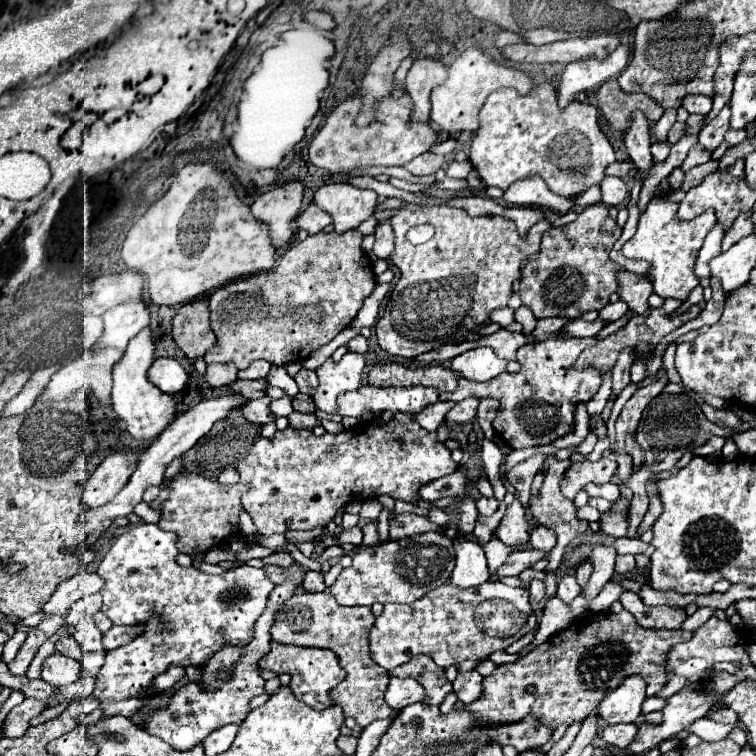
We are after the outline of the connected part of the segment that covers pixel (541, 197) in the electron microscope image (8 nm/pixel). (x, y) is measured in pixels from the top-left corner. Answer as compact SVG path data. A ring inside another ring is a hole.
M528 178L528 182L516 182L504 192L504 200L516 206L540 206L566 214L572 208L574 198L560 198L552 194L542 178Z

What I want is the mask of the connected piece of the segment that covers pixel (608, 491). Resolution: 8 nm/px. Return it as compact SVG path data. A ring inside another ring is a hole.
M610 482L605 484L589 483L586 486L589 497L601 497L610 502L615 502L620 496L619 486Z

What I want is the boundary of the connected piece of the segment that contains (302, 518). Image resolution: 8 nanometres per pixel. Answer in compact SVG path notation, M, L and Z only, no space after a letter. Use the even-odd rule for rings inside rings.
M382 412L378 418L360 422L352 430L344 430L340 434L324 434L320 438L316 438L312 430L294 430L288 426L286 430L278 430L272 440L256 440L246 458L236 468L240 472L240 482L250 486L250 492L242 496L244 510L250 514L260 534L274 534L326 526L330 520L334 520L334 514L340 506L378 494L388 494L396 500L412 502L422 484L452 474L458 464L452 460L450 450L442 442L436 442L436 432L420 428L414 422L413 414Z

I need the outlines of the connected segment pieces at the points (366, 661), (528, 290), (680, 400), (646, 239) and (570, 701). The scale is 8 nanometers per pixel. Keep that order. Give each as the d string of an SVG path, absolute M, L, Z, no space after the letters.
M298 592L278 610L276 622L270 630L272 640L280 644L328 648L338 656L340 666L346 670L346 678L334 690L330 690L330 700L334 702L334 706L340 706L344 710L344 716L354 716L362 728L372 720L388 718L392 714L390 706L384 700L388 672L372 660L368 650L368 634L372 626L374 616L368 606L340 606L328 592Z
M604 204L588 206L578 214L578 218L566 226L550 228L542 236L542 246L538 250L538 256L528 260L522 268L522 280L520 280L520 298L522 304L528 306L536 318L580 318L588 310L600 310L608 304L608 296L616 292L616 270L618 264L614 264L608 258L608 252L612 250L612 244L620 238L620 226L608 216L608 208Z
M658 394L642 412L640 418L640 426L636 432L636 442L642 446L644 450L644 462L640 464L640 468L636 468L632 472L632 476L628 478L628 486L634 492L634 500L630 504L630 512L628 512L628 538L634 538L638 532L638 524L642 522L646 510L648 510L648 494L646 494L646 482L650 480L650 476L654 472L662 472L662 470L672 470L676 466L676 462L686 454L692 452L694 448L702 446L706 440L710 440L712 436L732 436L736 434L736 430L730 428L720 428L716 424L712 424L702 408L688 396L688 394Z
M654 198L648 204L646 212L640 216L638 232L622 246L620 254L624 254L626 258L644 260L650 264L648 276L652 278L656 294L660 294L662 298L674 296L678 300L686 300L688 292L698 286L698 276L694 274L694 262L706 234L716 224L716 216L712 210L706 210L694 220L682 222L676 218L676 210L678 210L676 204L670 204L664 198Z
M626 610L620 614L590 614L574 620L566 630L538 644L518 662L498 666L492 676L484 678L482 696L466 704L464 710L472 712L480 730L490 728L490 724L514 724L526 716L538 718L550 730L560 728L560 724L582 724L600 700L630 674L640 674L648 684L648 696L654 696L666 682L666 654L674 644L686 642L690 636L692 632L684 630L646 630Z

